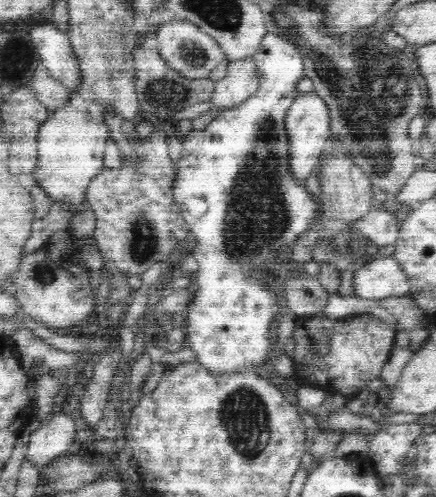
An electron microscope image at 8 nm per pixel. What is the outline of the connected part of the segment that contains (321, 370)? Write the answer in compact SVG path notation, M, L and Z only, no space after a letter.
M324 312L301 316L295 320L294 364L297 380L302 384L323 387L327 393L351 397L369 380L379 377L394 348L396 331L392 325L371 313L346 319L329 319Z

